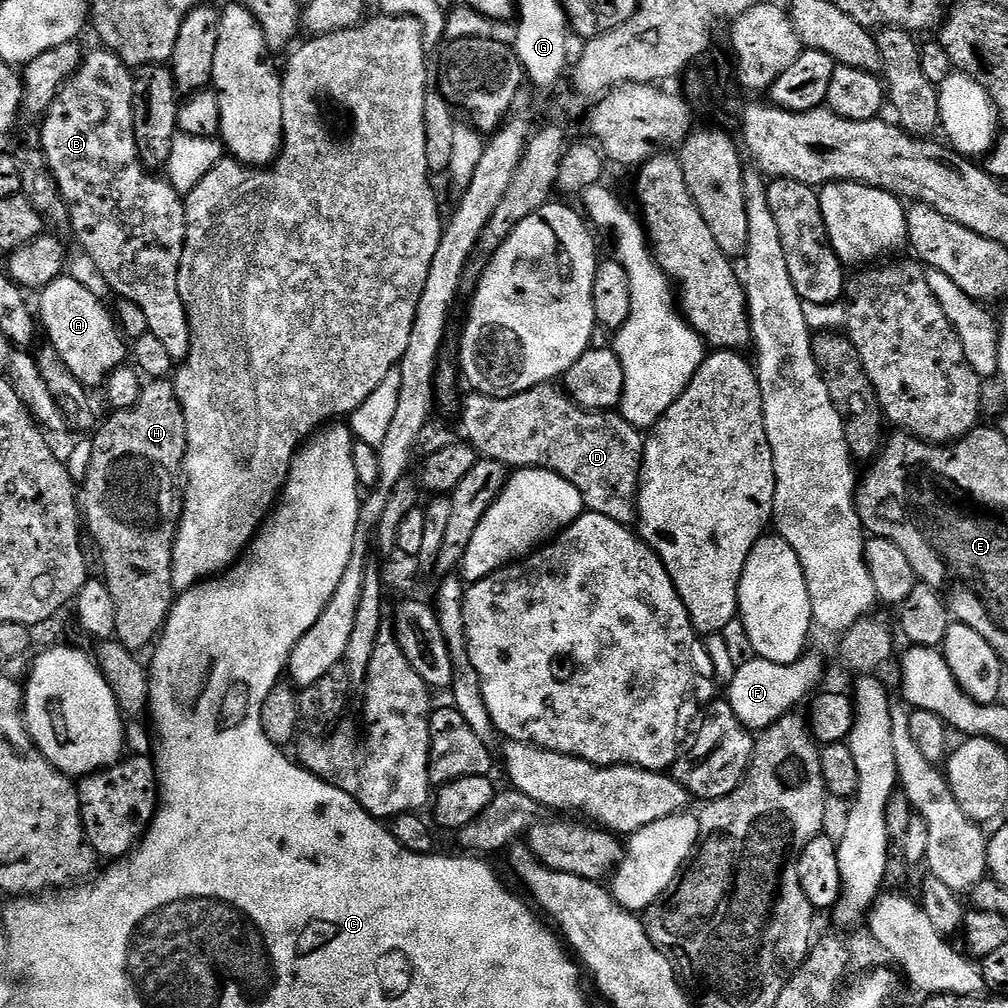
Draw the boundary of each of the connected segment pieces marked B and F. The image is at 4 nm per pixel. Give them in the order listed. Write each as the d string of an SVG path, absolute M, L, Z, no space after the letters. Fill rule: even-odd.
M96 46L96 49L85 55L80 68L73 74L67 82L61 86L59 94L54 98L54 102L48 107L48 111L42 117L44 125L40 128L40 142L38 148L44 153L45 162L48 163L49 173L57 184L57 190L61 198L68 206L70 222L75 239L80 239L80 244L84 247L86 255L92 259L94 267L100 271L100 276L109 284L116 288L120 296L125 296L138 311L144 315L144 320L148 323L147 331L152 333L155 338L166 346L166 351L174 362L183 362L187 360L188 353L192 350L190 334L192 331L188 328L188 315L184 309L184 303L178 290L178 274L180 273L180 263L184 253L184 243L186 242L186 214L184 213L184 200L176 191L174 186L163 175L153 174L144 167L138 154L138 146L134 138L134 86L136 85L136 76L133 69L129 68L108 48Z
M805 653L795 663L778 665L766 659L753 657L737 665L732 681L726 688L726 699L738 720L751 732L761 732L770 727L798 705L820 682L824 662L820 655Z

